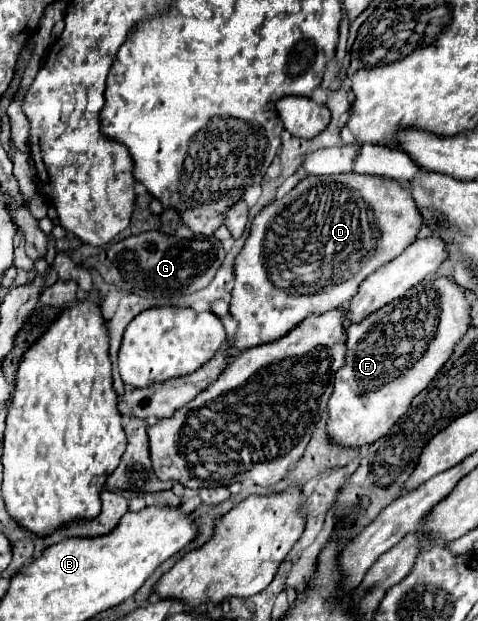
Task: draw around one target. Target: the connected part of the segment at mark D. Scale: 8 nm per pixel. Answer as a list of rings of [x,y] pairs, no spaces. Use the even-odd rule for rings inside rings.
[[[341,173],[317,179],[317,187],[315,177],[299,181],[287,195],[269,203],[253,219],[251,235],[235,261],[231,315],[237,319],[239,331],[233,337],[231,355],[283,337],[309,313],[325,313],[327,309],[335,309],[351,301],[365,277],[401,255],[405,247],[417,239],[421,227],[423,217],[413,201],[411,189],[403,187],[395,179]]]

